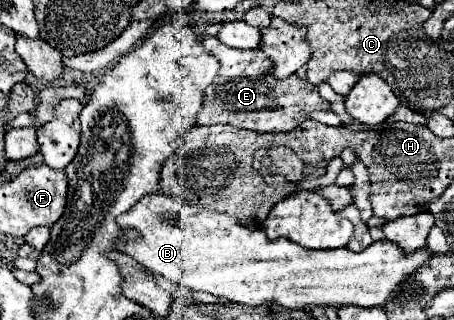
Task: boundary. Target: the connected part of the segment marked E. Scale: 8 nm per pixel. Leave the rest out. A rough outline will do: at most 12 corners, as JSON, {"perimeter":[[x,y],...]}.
{"perimeter":[[202,41],[220,61],[196,125],[292,131],[328,111],[262,51]]}

